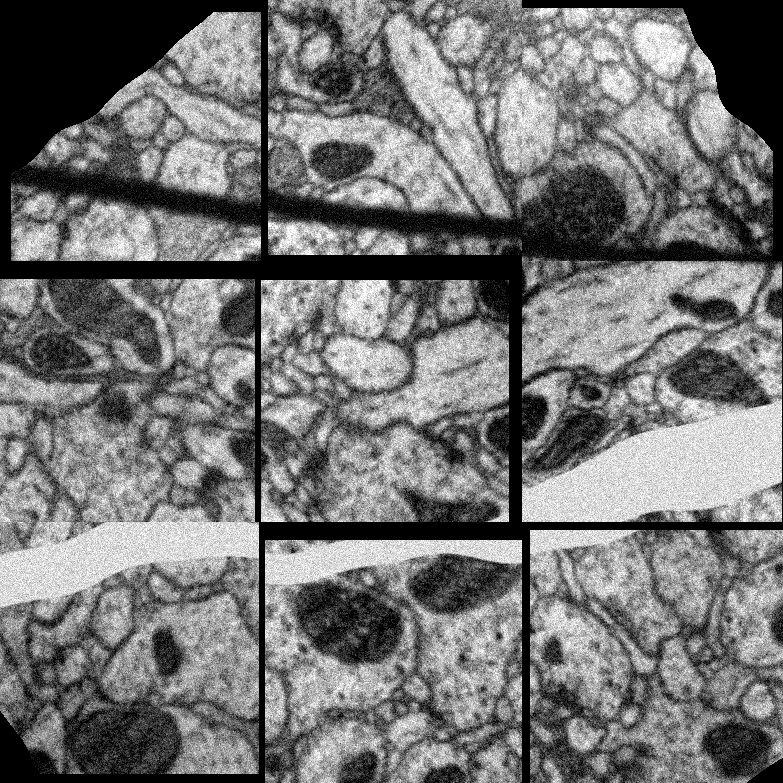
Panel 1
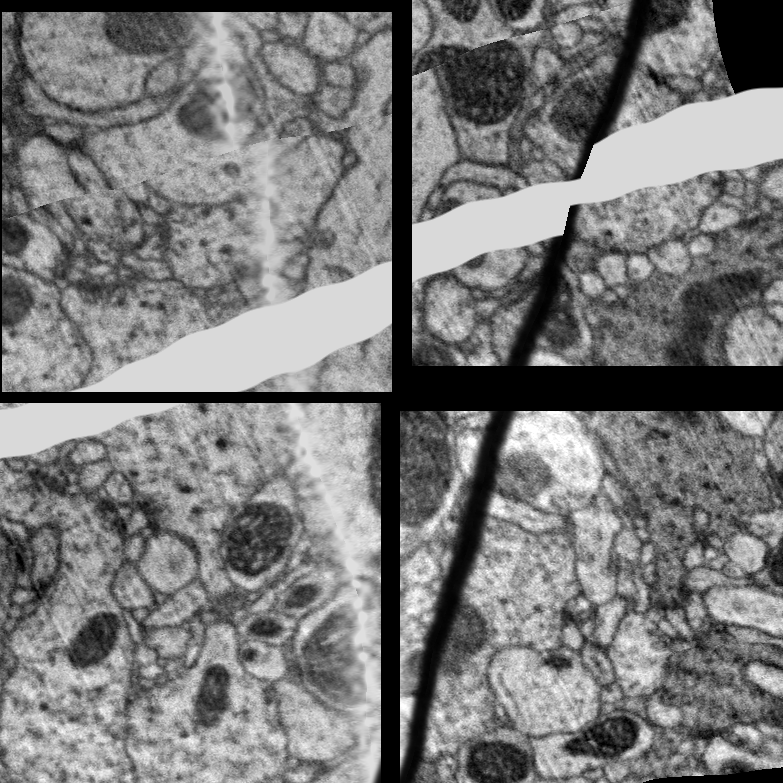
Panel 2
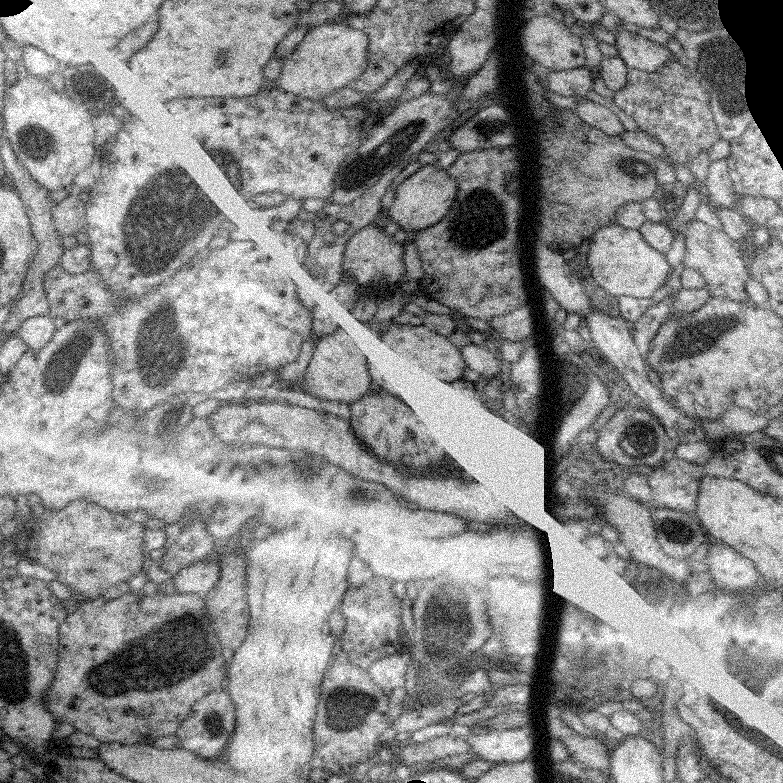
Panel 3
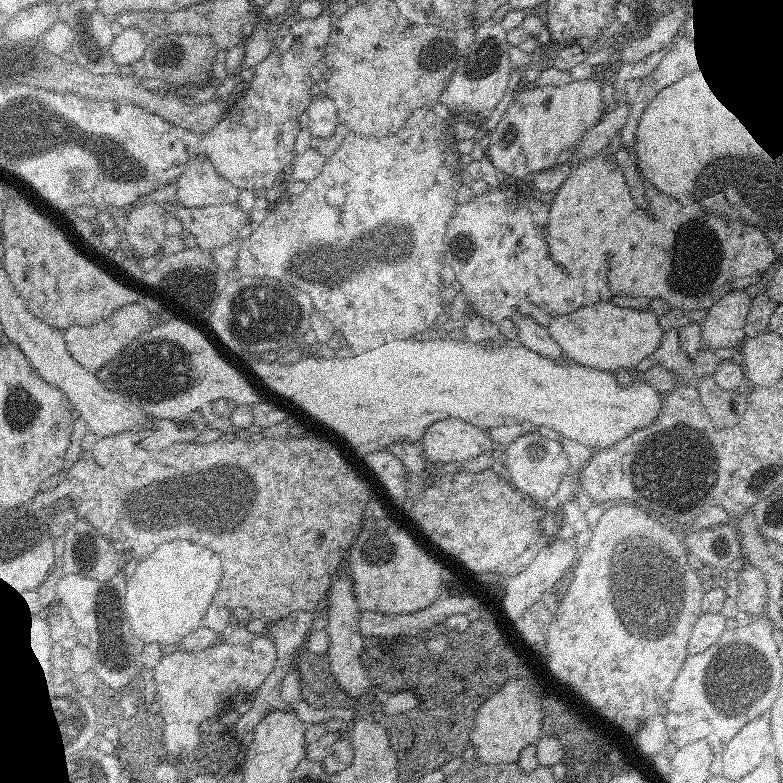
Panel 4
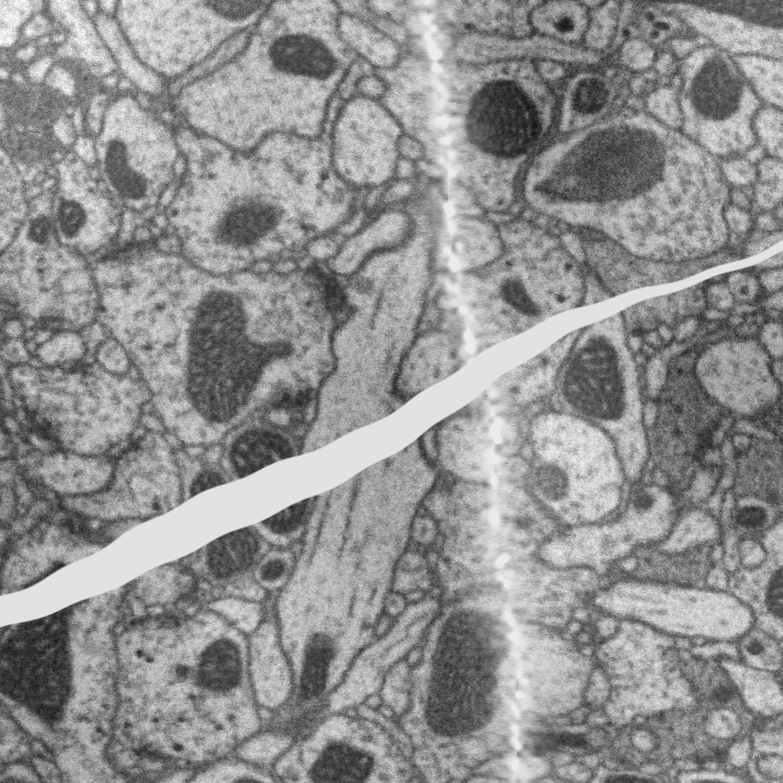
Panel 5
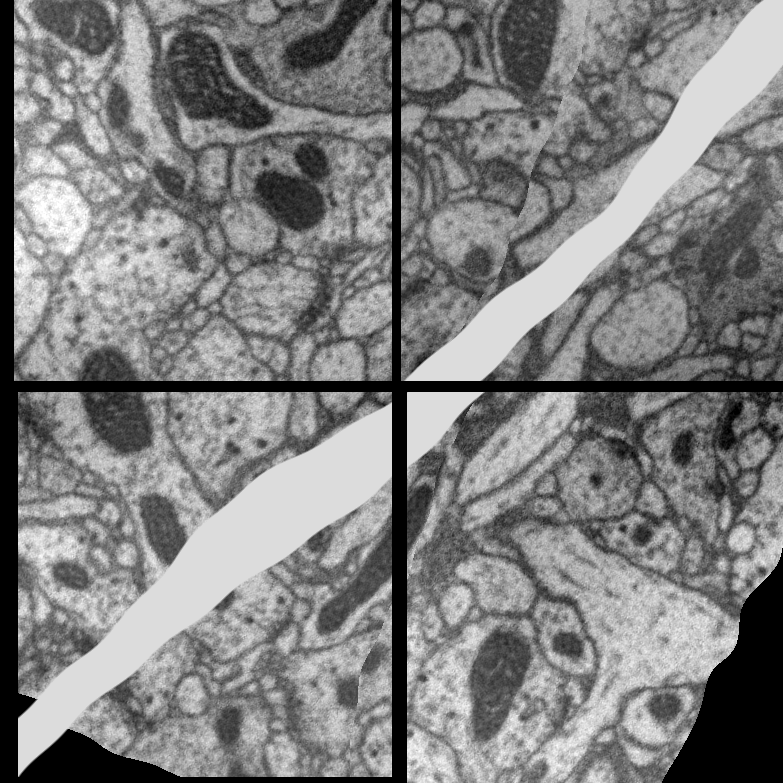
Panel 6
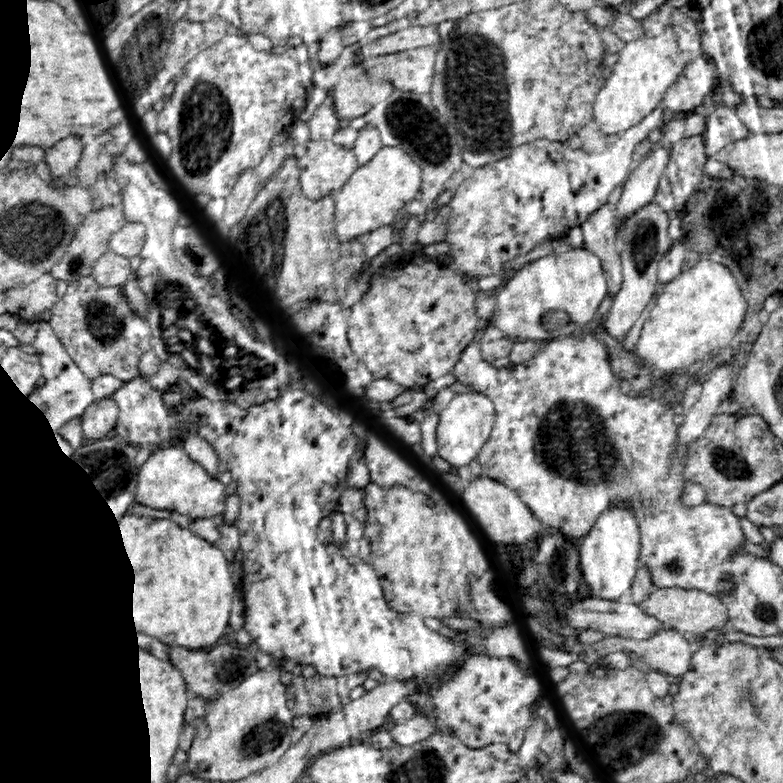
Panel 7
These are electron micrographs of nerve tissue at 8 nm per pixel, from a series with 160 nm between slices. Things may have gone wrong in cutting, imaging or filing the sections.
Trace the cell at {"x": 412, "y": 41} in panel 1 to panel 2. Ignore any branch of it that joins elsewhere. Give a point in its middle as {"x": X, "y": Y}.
{"x": 782, "y": 617}

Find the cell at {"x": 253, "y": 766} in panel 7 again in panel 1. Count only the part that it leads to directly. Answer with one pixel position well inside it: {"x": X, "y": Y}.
{"x": 345, "y": 758}

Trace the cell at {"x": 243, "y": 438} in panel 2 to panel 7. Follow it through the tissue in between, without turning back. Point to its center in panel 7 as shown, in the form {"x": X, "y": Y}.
{"x": 427, "y": 557}

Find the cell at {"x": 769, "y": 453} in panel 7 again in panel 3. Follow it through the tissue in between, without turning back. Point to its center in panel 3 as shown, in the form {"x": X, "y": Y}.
{"x": 374, "y": 632}

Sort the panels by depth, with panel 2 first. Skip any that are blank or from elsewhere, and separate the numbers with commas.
2, 4, 5, 1, 3, 6, 7

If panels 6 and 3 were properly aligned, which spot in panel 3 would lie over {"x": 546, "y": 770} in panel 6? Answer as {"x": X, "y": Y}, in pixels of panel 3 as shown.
{"x": 76, "y": 754}

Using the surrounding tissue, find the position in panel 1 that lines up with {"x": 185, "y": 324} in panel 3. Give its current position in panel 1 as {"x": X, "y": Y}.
{"x": 446, "y": 574}

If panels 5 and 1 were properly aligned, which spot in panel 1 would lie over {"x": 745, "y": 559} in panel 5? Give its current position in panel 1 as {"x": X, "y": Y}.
{"x": 334, "y": 32}

